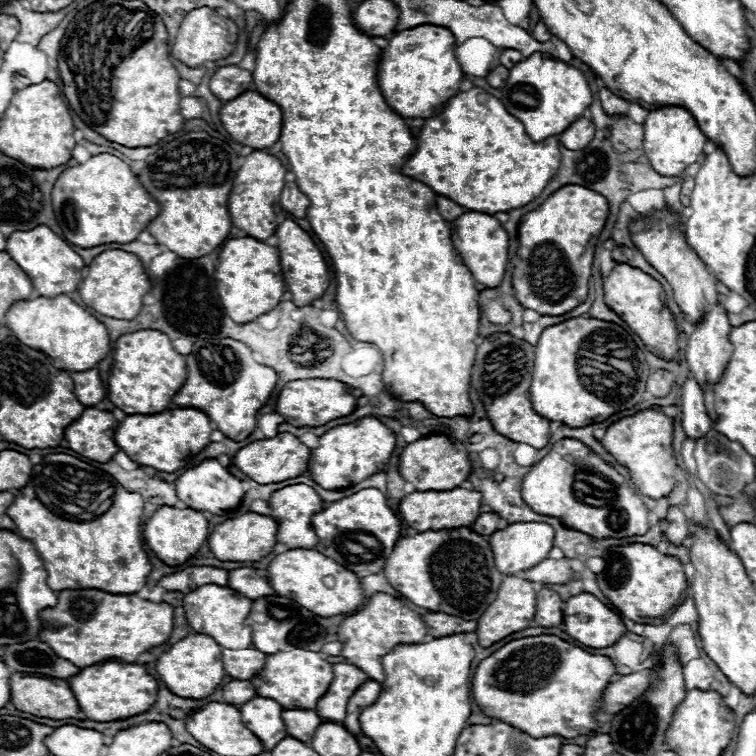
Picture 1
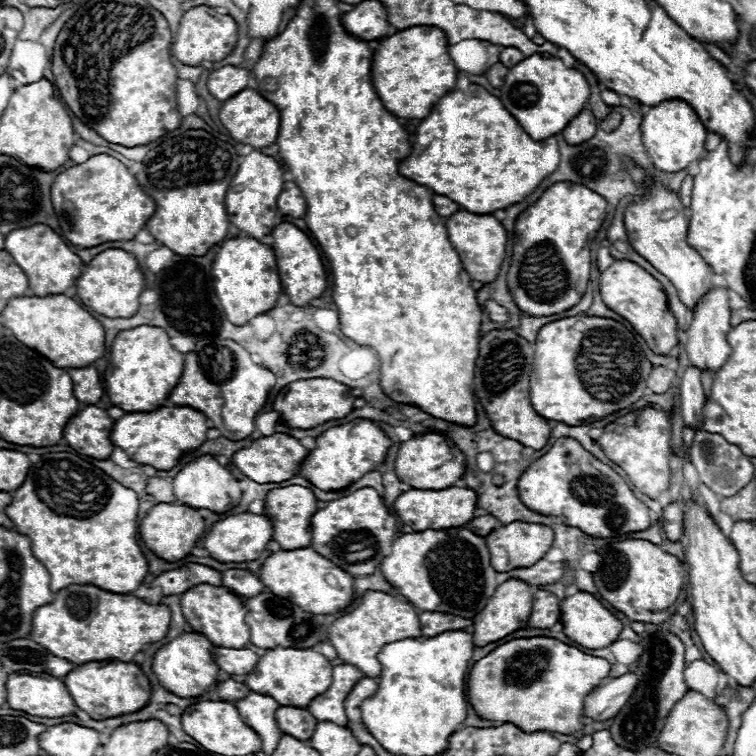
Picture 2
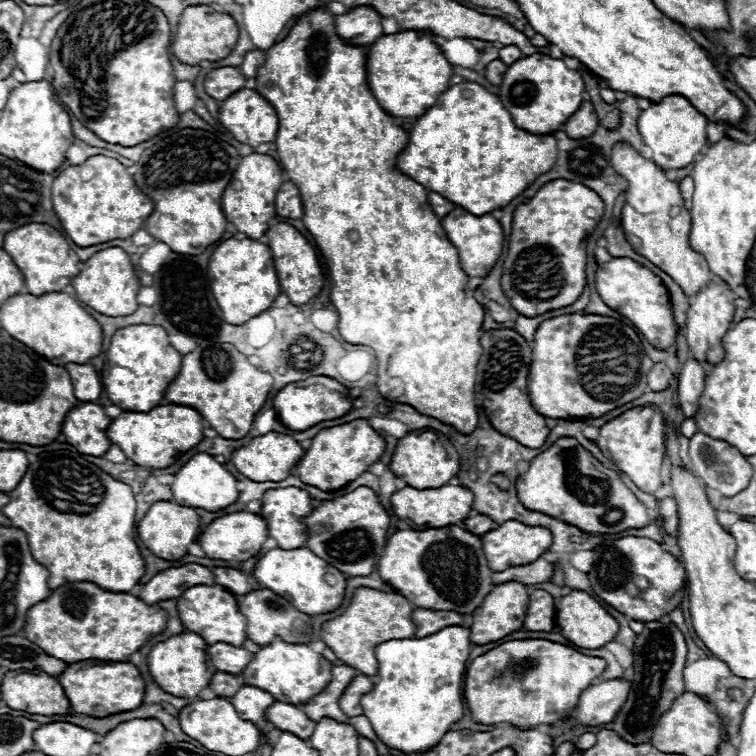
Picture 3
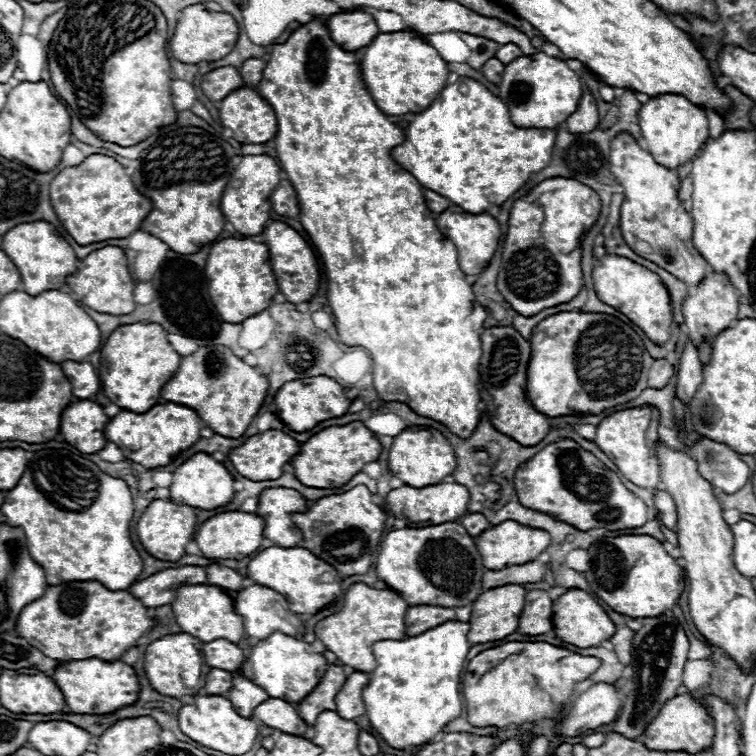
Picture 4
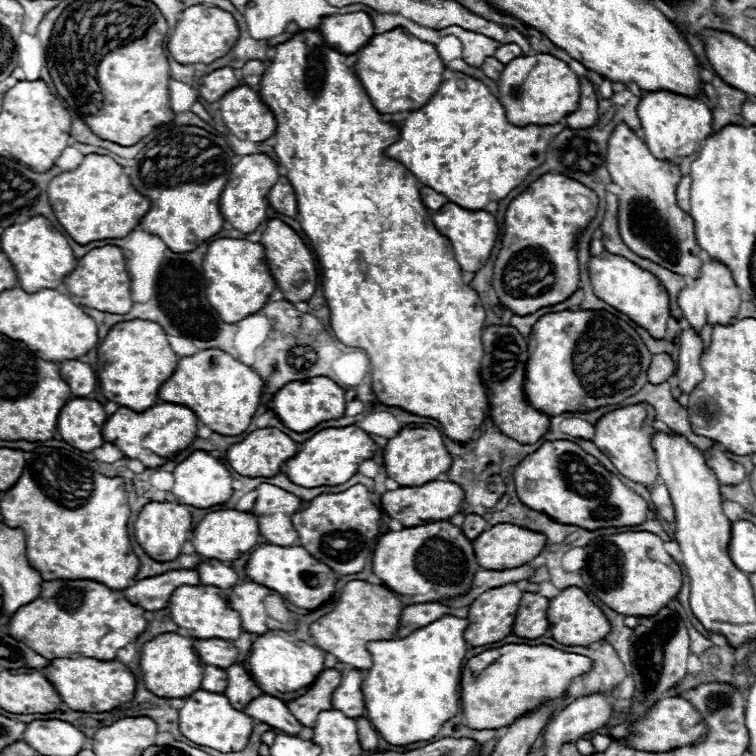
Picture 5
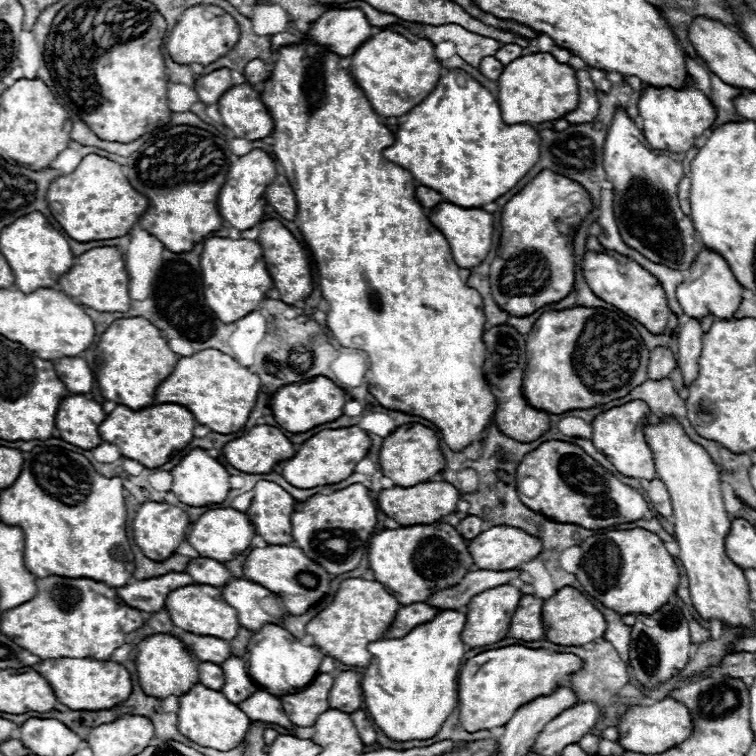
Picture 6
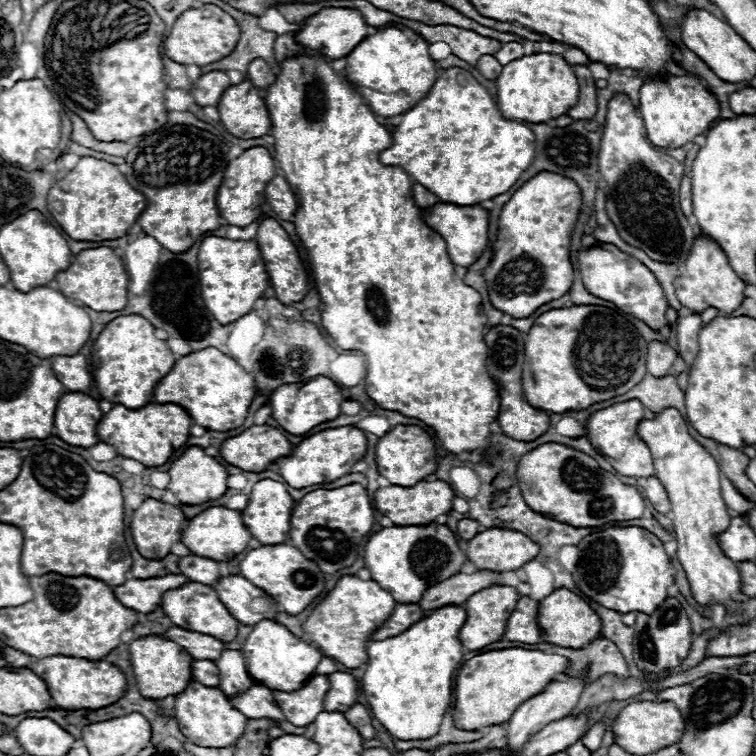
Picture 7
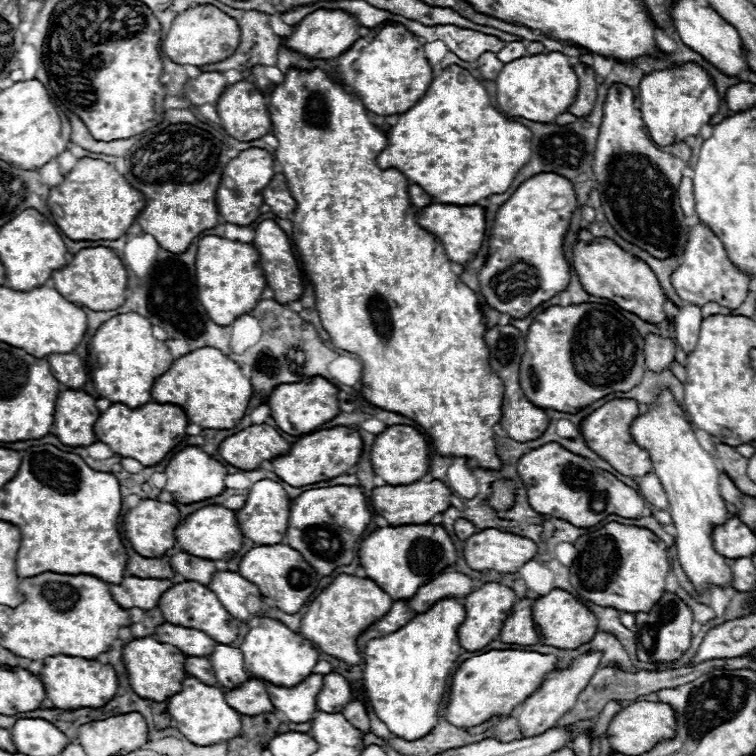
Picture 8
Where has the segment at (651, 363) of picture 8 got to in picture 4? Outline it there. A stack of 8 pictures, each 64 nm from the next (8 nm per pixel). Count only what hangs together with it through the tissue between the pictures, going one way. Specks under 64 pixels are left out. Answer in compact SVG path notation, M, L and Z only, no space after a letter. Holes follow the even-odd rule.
M664 358L654 360L654 364L648 372L648 386L650 388L664 388L668 382L672 382L674 374L676 374L676 370L668 360L664 360Z

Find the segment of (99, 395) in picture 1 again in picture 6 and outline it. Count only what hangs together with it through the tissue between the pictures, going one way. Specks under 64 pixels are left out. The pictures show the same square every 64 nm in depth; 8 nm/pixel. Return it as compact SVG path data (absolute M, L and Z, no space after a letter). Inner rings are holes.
M68 356L68 358L58 358L54 362L56 374L60 380L66 384L70 394L86 394L94 386L94 374L88 368L86 360L80 356Z

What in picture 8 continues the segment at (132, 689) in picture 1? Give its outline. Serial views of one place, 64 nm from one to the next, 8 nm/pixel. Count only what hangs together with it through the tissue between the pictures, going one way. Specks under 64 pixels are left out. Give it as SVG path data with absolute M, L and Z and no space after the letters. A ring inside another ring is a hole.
M58 654L44 660L34 660L28 670L42 680L46 698L52 700L56 708L100 708L118 692L118 678L114 668L96 660Z

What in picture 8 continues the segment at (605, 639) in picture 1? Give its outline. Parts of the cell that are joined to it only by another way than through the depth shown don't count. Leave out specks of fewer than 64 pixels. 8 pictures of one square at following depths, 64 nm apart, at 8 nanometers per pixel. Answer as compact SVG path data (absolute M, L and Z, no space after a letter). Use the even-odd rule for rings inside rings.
M558 588L548 592L546 596L540 596L532 604L532 618L540 634L540 644L562 648L562 650L574 650L580 648L582 644L588 644L588 640L592 640L592 636L598 630L596 616L584 604L580 604L572 594Z

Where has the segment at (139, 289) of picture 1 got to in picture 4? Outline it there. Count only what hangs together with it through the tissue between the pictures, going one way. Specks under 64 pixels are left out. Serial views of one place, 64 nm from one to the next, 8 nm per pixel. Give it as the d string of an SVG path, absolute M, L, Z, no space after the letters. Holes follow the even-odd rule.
M104 246L100 250L90 252L84 260L80 260L78 270L68 276L66 284L70 290L76 294L76 300L86 304L88 308L102 312L102 314L112 314L112 316L122 316L130 314L136 308L134 302L134 282L128 270L128 260L122 248L118 246Z

